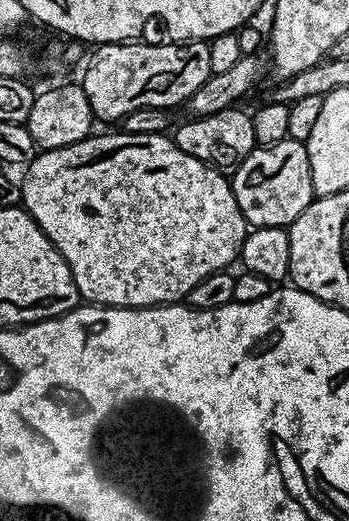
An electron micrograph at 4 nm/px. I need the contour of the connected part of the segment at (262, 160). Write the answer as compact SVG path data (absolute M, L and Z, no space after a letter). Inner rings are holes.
M288 138L270 147L254 147L232 172L231 186L235 201L250 228L288 228L315 198L309 154L304 142Z

